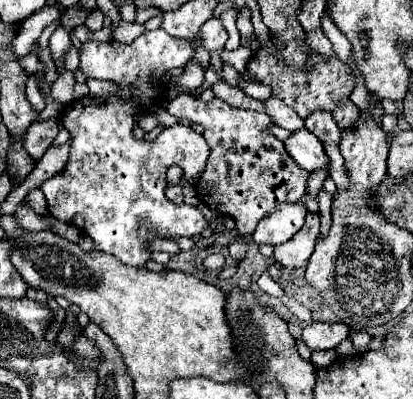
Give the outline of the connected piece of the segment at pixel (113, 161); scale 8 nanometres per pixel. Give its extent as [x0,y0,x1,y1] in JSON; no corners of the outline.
[41,28,209,268]

